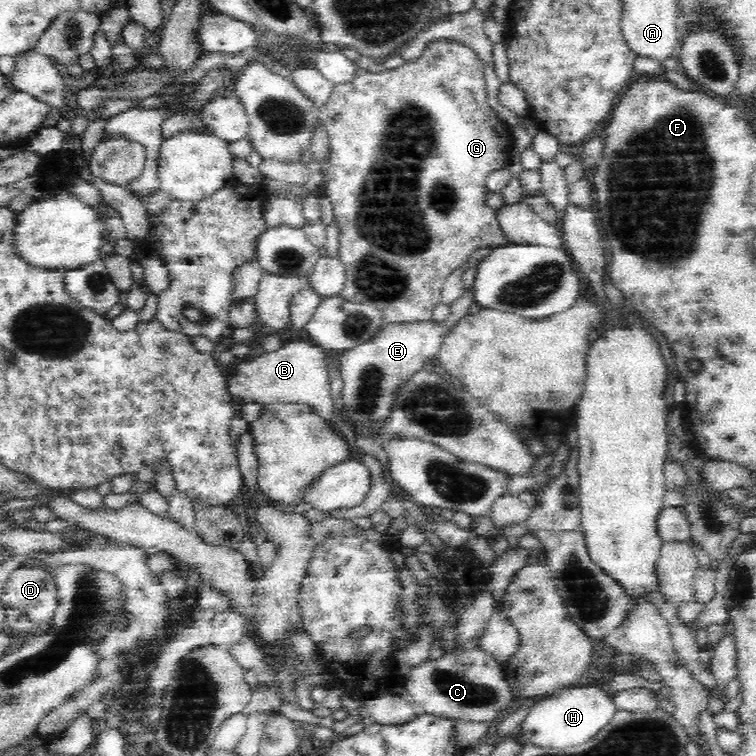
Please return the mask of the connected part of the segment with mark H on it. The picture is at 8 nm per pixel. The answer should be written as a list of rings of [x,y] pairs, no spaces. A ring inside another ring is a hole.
[[[600,678],[590,686],[562,689],[554,696],[538,701],[518,727],[520,744],[564,749],[586,743],[590,738],[596,737],[617,712],[614,705],[615,693],[610,693],[608,688],[610,679]]]

